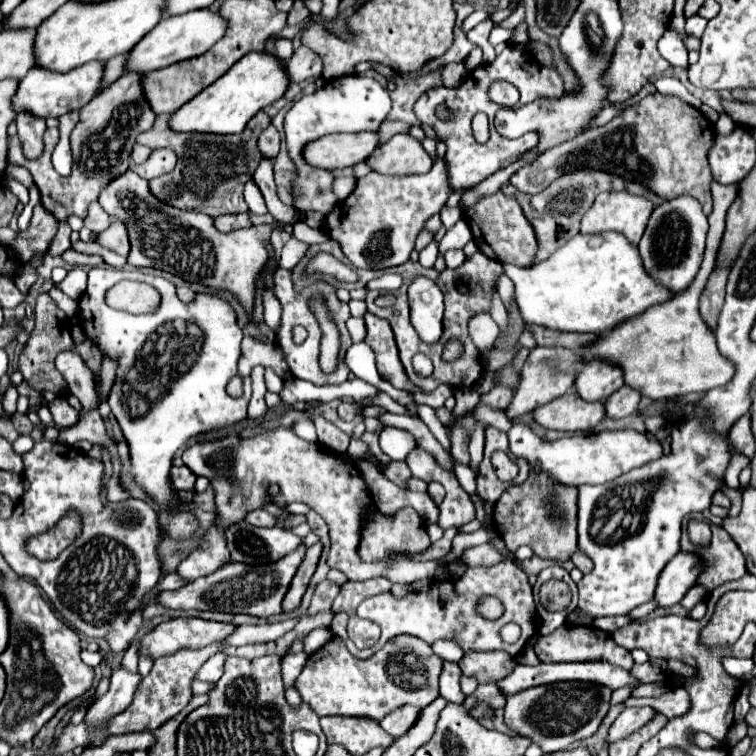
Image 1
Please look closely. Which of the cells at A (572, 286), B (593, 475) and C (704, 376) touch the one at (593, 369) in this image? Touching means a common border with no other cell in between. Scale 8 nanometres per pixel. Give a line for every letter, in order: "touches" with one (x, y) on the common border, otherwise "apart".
A: apart
B: apart
C: touches (610, 362)

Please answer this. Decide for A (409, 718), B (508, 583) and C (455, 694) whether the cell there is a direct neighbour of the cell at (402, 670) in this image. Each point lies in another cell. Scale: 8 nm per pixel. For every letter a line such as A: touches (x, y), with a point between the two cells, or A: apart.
A: touches (400, 706)
B: touches (382, 644)
C: touches (439, 678)

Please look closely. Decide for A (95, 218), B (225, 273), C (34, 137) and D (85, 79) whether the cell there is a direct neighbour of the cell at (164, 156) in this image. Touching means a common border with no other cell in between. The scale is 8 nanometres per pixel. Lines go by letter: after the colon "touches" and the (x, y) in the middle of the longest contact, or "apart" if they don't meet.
A: apart
B: touches (137, 174)
C: apart
D: apart

